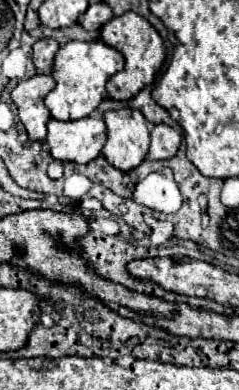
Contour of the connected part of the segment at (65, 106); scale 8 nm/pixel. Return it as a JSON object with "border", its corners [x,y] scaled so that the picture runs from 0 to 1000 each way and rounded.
{"border":[[[427,103],[393,108],[285,108],[268,123],[234,133],[218,200],[234,205],[234,226],[192,246],[192,272],[234,308],[326,308],[377,297],[385,282],[435,256],[435,221],[460,195],[519,174],[519,144],[435,113]]]}

